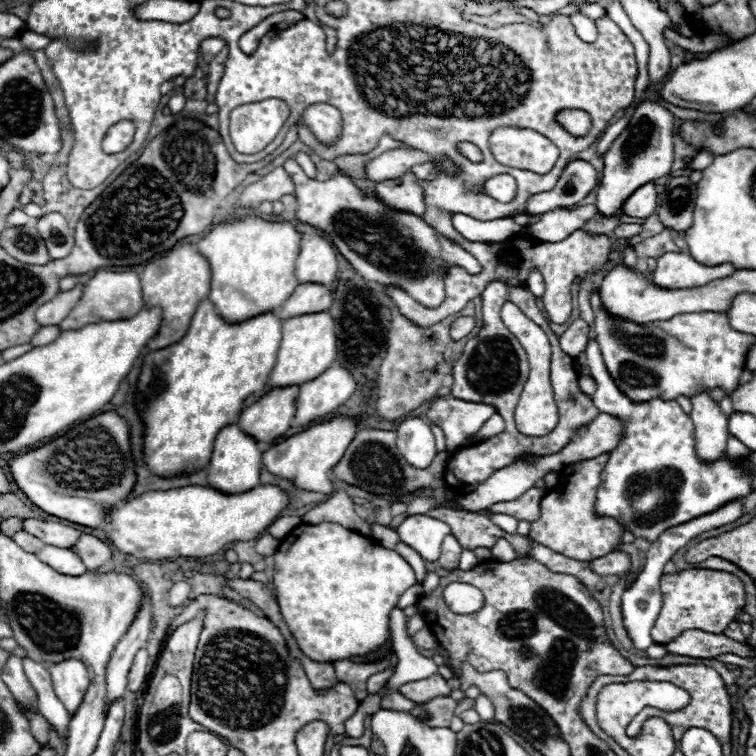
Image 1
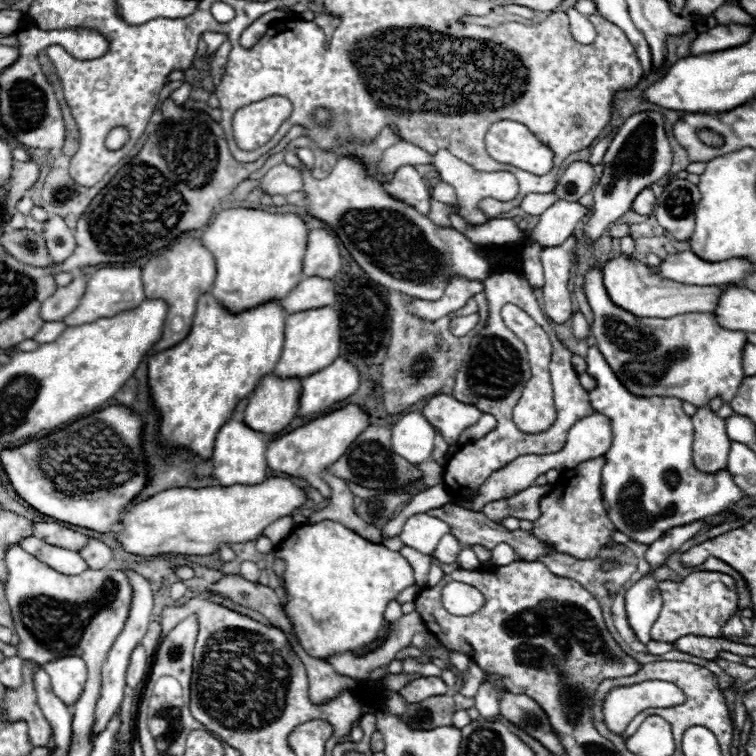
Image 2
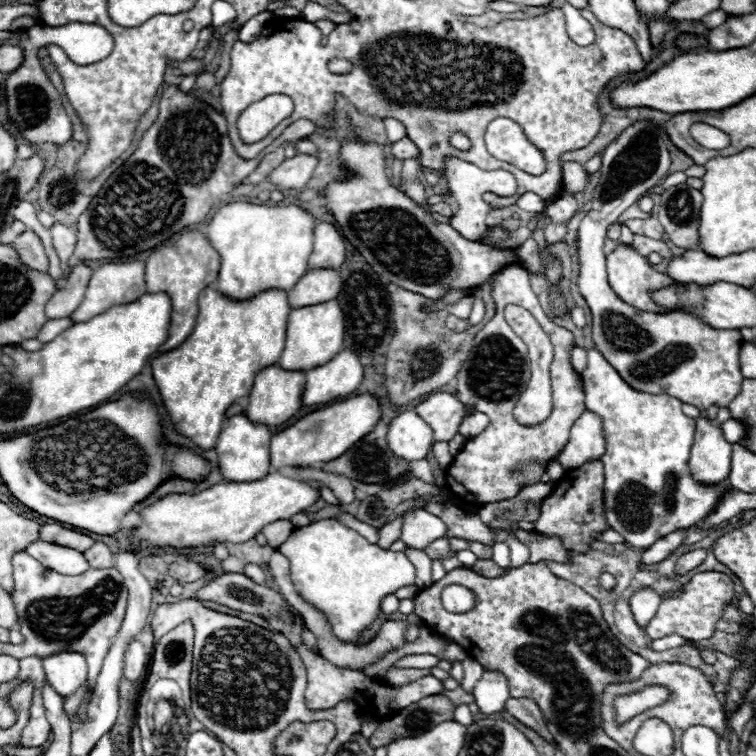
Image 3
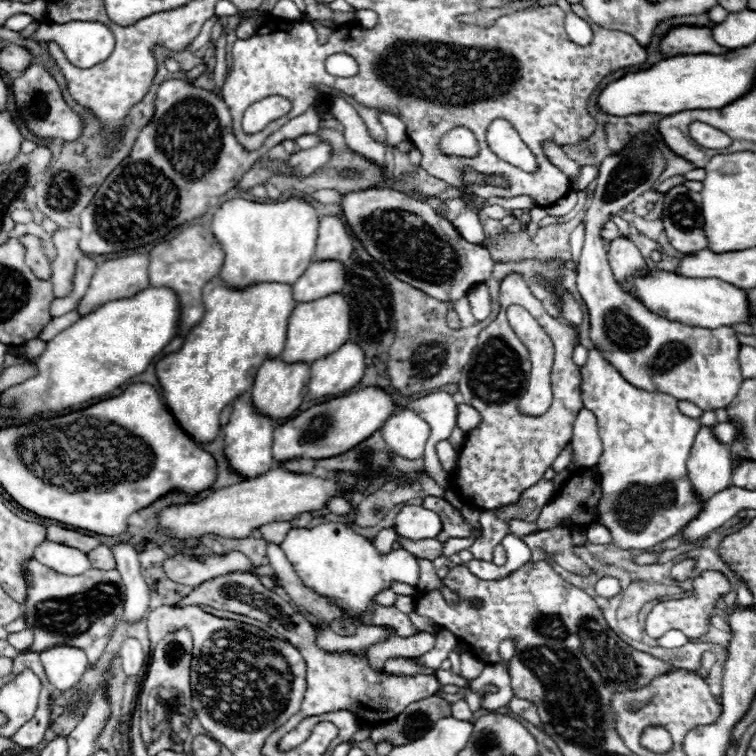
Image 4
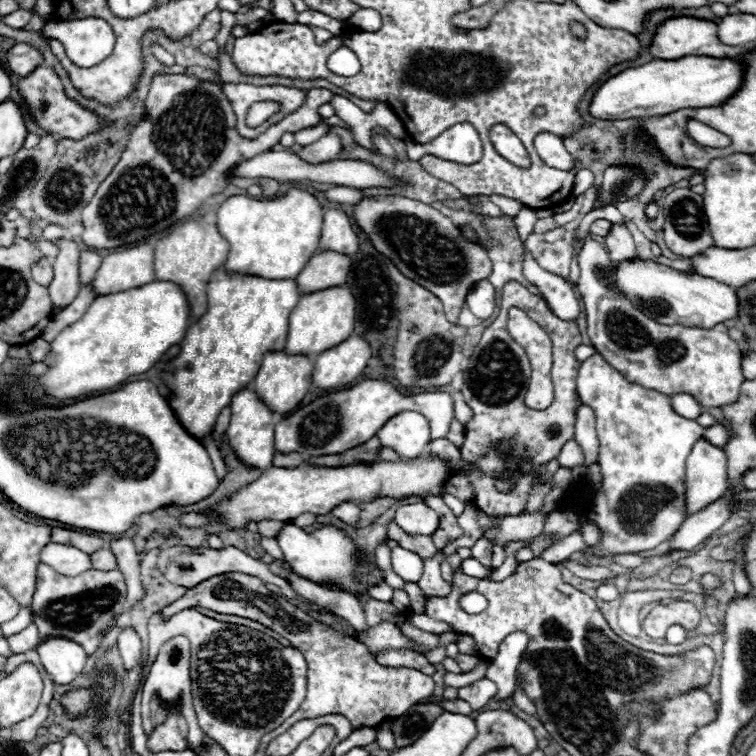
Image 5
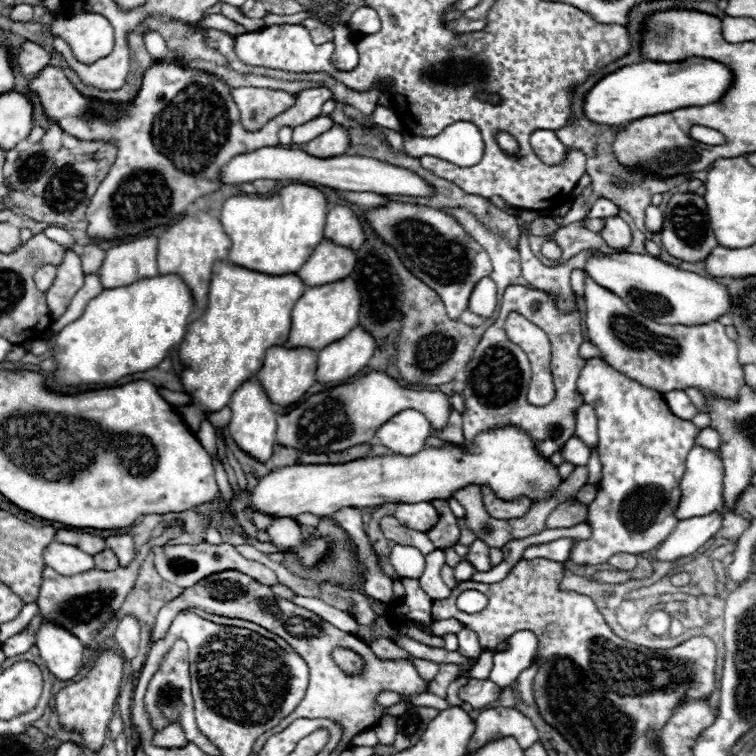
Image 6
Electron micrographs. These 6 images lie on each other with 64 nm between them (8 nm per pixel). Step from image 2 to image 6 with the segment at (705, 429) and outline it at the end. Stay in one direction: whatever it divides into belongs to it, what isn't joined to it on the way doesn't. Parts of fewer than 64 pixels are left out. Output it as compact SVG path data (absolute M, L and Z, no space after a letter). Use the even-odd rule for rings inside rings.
M694 446L688 454L686 472L684 472L682 482L680 482L682 498L680 498L680 506L676 508L676 518L684 520L684 518L710 514L714 510L722 510L724 508L724 496L722 496L722 490L724 490L722 482L724 480L722 478L724 478L724 466L720 462L718 452L708 450L704 446Z

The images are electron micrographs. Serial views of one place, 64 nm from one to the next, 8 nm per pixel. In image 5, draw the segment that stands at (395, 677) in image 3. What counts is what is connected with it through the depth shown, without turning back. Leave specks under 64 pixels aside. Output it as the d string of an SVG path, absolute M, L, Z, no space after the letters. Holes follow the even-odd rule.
M390 650L390 652L376 656L376 660L384 666L408 666L408 668L413 668L428 676L432 676L436 672L436 668L432 664L428 664L428 660L422 654L416 654L410 650Z

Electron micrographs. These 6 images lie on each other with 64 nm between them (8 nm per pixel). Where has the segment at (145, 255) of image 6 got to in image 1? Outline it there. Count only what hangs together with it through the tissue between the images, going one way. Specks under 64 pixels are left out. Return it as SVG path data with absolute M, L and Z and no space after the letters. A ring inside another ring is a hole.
M96 272L94 278L84 286L84 294L80 302L74 306L72 314L60 322L60 332L64 330L80 330L86 324L96 324L100 320L124 320L132 318L142 310L142 288L136 272Z

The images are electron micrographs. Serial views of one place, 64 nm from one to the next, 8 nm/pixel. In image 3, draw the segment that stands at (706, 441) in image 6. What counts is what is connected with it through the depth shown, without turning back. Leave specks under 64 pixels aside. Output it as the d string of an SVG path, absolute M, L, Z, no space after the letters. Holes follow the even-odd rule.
M734 418L722 422L722 432L724 432L724 438L734 444L734 442L742 442L746 436L748 436L748 428L744 428L744 422L736 422Z

